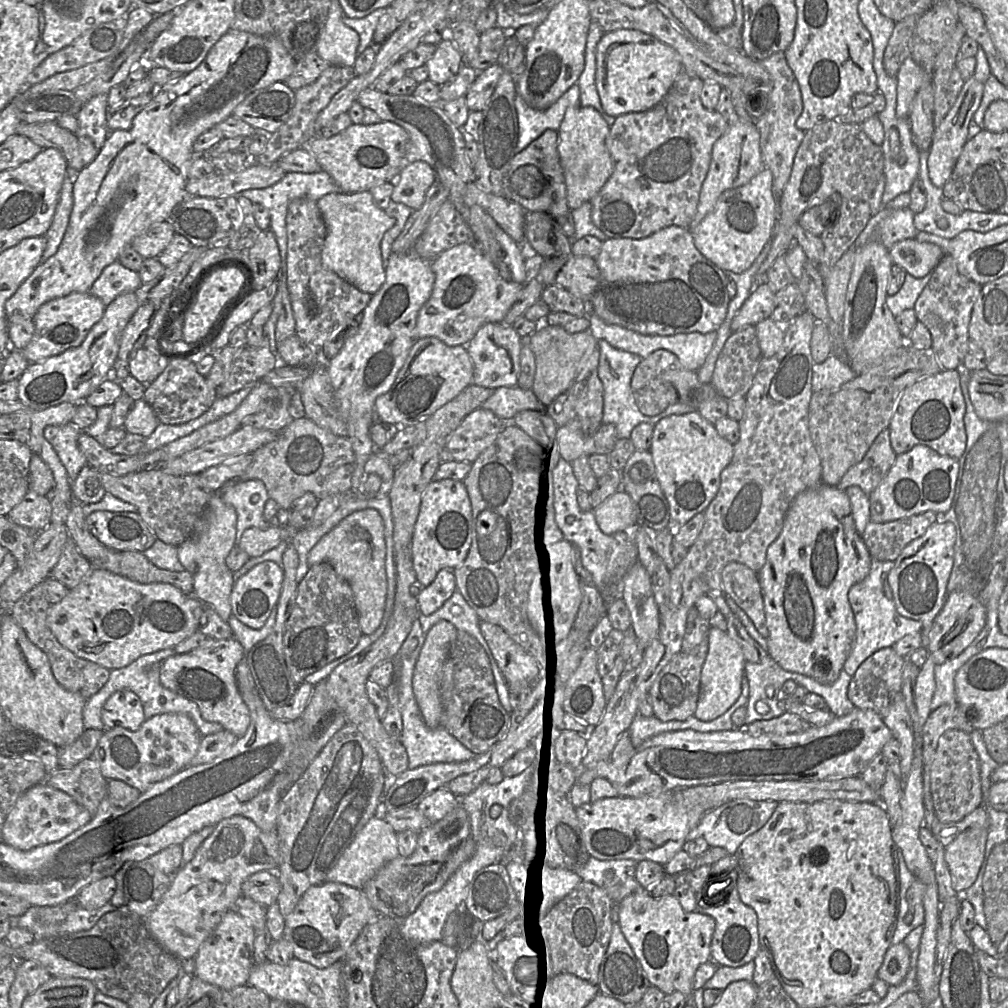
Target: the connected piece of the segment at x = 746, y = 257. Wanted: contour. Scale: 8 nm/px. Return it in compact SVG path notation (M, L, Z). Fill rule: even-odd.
M764 167L747 184L723 192L712 211L692 230L697 250L724 271L740 274L749 269L769 240L778 221L778 198L774 196L772 188L772 172Z

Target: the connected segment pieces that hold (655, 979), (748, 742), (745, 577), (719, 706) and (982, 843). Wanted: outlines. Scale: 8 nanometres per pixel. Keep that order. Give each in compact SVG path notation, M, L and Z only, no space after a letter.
M639 887L620 903L619 924L647 975L650 985L665 994L680 991L688 996L693 993L693 978L699 965L710 961L710 943L715 929L713 917L699 912L686 912L672 895L654 898L649 889Z
M854 707L853 711L831 722L799 733L786 735L762 734L753 736L746 729L714 732L698 732L692 729L667 731L646 739L635 755L625 765L601 762L592 769L580 770L578 783L591 785L597 778L606 778L617 789L620 797L639 798L656 796L681 788L713 785L733 781L818 781L861 775L871 760L879 753L892 733L884 724L883 717L872 710Z
M730 562L723 568L721 579L723 597L731 598L749 617L757 631L767 638L769 630L758 573L744 564Z
M711 627L709 631L708 652L702 667L700 694L694 716L701 721L712 721L724 714L741 694L742 678L745 675L743 652L738 643L727 631Z
M971 827L945 847L945 861L957 893L965 892L975 882L984 861L987 837L987 828Z

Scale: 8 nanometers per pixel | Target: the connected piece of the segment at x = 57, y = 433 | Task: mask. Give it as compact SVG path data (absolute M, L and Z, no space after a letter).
M73 421L65 425L49 425L44 429L44 437L53 446L66 468L73 493L73 483L87 464L85 455L78 447L78 437L83 432Z

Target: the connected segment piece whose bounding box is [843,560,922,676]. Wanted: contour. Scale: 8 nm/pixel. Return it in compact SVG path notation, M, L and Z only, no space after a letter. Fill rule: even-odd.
M871 560L869 574L848 592L848 600L856 623L856 636L845 661L843 670L850 676L876 651L891 647L906 635L921 632L921 622L901 616L894 604L893 594L888 583L888 575L894 566L892 561Z

